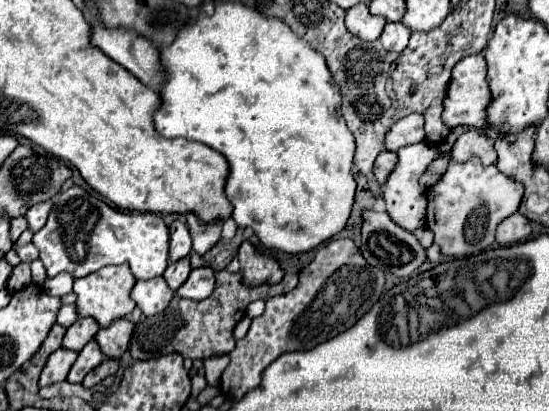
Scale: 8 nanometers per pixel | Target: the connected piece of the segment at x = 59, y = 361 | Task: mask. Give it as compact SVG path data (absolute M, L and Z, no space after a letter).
M66 349L54 351L50 355L50 359L48 359L48 363L46 363L44 371L42 371L42 375L40 375L38 385L46 387L46 385L52 385L52 383L64 381L66 375L68 375L68 371L70 371L70 367L72 367L72 363L74 363L74 359L76 359L76 355L78 355L76 351L66 351Z

